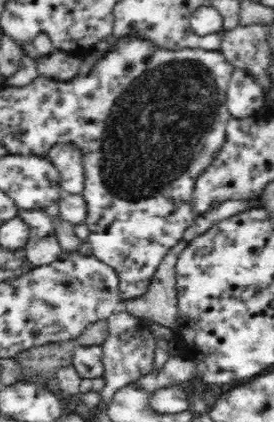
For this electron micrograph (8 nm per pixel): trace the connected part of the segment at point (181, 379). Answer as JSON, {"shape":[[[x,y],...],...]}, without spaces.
{"shape":[[[170,356],[161,370],[155,368],[152,373],[141,376],[132,384],[152,393],[159,388],[182,385],[194,376],[195,365],[192,361],[185,360],[181,356]]]}

